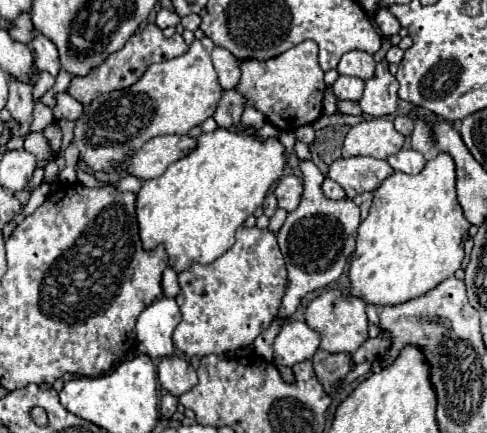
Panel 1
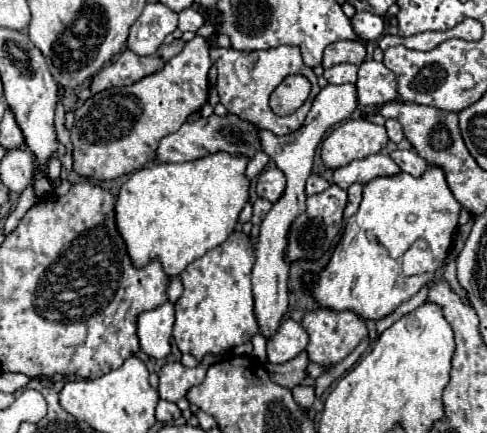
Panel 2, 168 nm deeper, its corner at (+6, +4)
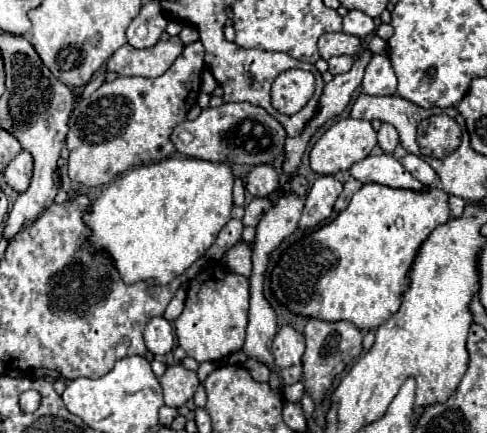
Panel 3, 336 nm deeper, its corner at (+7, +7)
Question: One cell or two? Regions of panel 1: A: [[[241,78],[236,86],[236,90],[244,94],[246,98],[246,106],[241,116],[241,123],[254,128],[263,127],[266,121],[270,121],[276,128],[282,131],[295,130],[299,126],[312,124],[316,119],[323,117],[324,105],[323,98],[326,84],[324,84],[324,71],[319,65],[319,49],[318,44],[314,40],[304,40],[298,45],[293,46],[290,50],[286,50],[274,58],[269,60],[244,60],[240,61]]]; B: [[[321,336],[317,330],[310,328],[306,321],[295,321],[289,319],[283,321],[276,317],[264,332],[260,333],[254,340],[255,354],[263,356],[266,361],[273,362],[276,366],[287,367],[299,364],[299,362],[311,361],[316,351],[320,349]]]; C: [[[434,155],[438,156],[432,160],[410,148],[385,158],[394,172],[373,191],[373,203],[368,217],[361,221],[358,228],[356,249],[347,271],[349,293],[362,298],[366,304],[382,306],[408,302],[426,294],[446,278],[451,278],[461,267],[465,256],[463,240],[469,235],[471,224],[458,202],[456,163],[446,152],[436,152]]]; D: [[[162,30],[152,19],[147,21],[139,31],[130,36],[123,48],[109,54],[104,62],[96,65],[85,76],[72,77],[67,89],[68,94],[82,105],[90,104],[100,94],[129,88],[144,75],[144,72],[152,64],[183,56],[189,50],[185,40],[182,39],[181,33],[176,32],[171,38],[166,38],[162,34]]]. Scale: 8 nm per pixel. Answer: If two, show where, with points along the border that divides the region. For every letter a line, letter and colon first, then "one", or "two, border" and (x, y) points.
A: two, border (247, 105), (253, 105), (267, 120)
B: two, border (283, 321), (272, 343), (273, 361)
C: two, border (428, 158), (416, 174), (398, 170), (394, 171)
D: one

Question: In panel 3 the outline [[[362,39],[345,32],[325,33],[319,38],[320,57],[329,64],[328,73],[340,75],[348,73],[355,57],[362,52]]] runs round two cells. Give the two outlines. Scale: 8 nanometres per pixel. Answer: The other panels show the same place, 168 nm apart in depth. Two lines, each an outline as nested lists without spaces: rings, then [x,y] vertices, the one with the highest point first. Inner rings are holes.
[[[345,32],[325,33],[325,35],[319,38],[319,55],[325,61],[329,61],[331,57],[339,57],[340,55],[357,57],[363,50],[361,40],[359,37],[348,35]]]
[[[340,55],[339,57],[331,57],[327,63],[329,64],[328,73],[331,75],[340,75],[348,73],[353,65],[355,57],[349,55]]]

